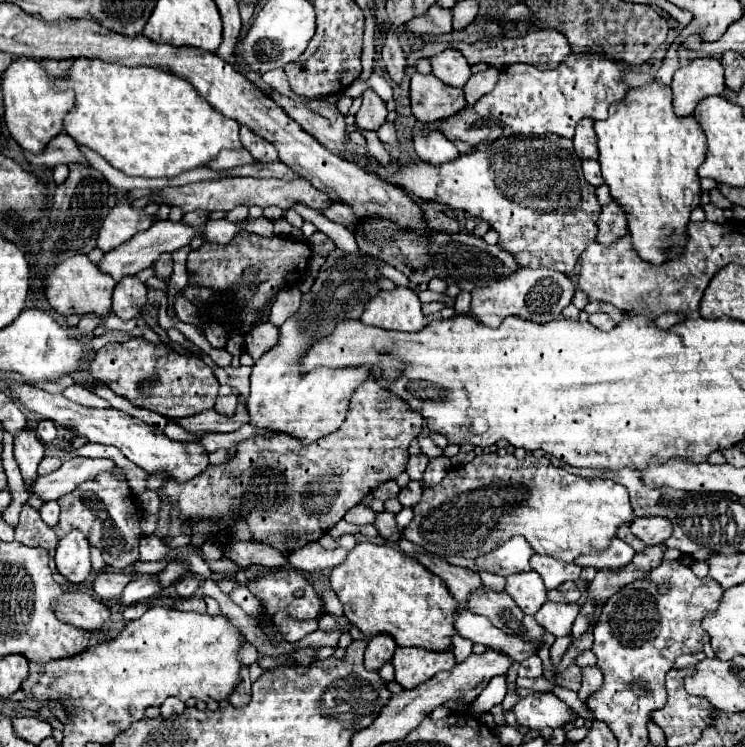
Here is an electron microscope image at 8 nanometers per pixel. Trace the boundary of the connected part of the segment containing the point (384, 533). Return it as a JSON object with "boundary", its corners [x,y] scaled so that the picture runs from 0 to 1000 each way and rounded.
{"boundary":[[[514,684],[514,687],[506,689],[506,695],[503,695],[503,705],[509,708],[511,719],[517,719],[517,722],[525,722],[528,716],[533,716],[533,722],[541,722],[541,711],[533,705],[530,689],[522,687],[522,684]]]}

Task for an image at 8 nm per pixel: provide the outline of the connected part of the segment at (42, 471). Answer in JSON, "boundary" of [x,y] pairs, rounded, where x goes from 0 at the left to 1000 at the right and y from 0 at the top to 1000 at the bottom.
{"boundary":[[[60,612],[55,620],[52,620],[52,636],[66,636],[66,633],[71,633],[74,628],[79,628],[82,625],[82,614],[79,612]]]}

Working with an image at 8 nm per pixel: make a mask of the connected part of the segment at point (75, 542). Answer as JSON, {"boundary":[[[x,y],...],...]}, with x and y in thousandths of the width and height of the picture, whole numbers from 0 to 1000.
{"boundary":[[[98,708],[85,722],[79,722],[74,735],[74,754],[77,764],[87,770],[95,780],[111,780],[117,770],[122,767],[119,754],[119,724],[114,722],[114,714],[106,708]]]}

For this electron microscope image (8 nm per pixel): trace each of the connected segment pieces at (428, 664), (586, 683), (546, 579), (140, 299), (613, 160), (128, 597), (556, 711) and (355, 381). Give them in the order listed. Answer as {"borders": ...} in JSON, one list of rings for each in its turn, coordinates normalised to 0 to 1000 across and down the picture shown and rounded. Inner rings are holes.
{"borders":[[[[533,866],[528,877],[530,912],[541,922],[554,922],[579,909],[589,898],[603,898],[613,890],[608,866],[597,871],[576,871],[565,866]]],[[[785,893],[783,896],[783,917],[777,922],[777,936],[783,944],[788,944],[788,936],[796,930],[796,925],[804,925],[809,917],[809,904],[804,893]]],[[[721,740],[713,746],[713,762],[718,762],[726,770],[732,788],[745,788],[758,778],[774,778],[780,770],[777,756],[758,754],[740,743],[721,743]]],[[[168,368],[157,376],[152,390],[152,419],[162,427],[181,427],[197,403],[197,384],[181,368]]],[[[874,108],[863,116],[850,116],[842,122],[842,127],[823,138],[817,143],[817,157],[809,159],[809,162],[799,162],[799,178],[801,178],[801,197],[804,197],[804,221],[807,221],[807,229],[809,229],[809,240],[812,245],[817,248],[820,253],[820,264],[828,266],[828,272],[834,272],[834,277],[839,277],[839,282],[844,282],[844,312],[850,317],[850,331],[852,336],[860,341],[860,347],[871,349],[871,352],[890,352],[893,347],[898,347],[898,339],[906,336],[906,333],[914,333],[919,328],[919,304],[925,299],[925,285],[938,274],[938,261],[941,261],[941,253],[938,253],[938,234],[936,234],[936,224],[946,216],[946,181],[944,181],[944,173],[938,167],[938,162],[933,159],[933,154],[925,154],[925,157],[909,157],[906,149],[903,149],[903,141],[901,141],[901,116],[898,114],[887,114],[882,108]]],[[[189,770],[189,775],[181,775],[179,780],[173,780],[173,786],[168,786],[165,799],[157,807],[165,813],[181,810],[181,807],[189,807],[189,805],[205,799],[211,791],[213,791],[211,772],[208,770]]],[[[713,928],[699,933],[689,946],[689,954],[699,973],[707,976],[748,976],[764,965],[764,946],[742,928]]],[[[447,333],[436,344],[431,368],[423,373],[417,390],[404,398],[401,416],[374,438],[374,459],[340,489],[337,529],[332,534],[340,569],[401,585],[409,593],[420,593],[458,572],[468,548],[468,534],[495,505],[495,491],[423,491],[417,499],[404,499],[407,481],[415,465],[426,454],[444,448],[455,430],[485,424],[490,406],[511,390],[509,373],[511,360],[506,357],[506,344],[490,339],[466,341],[458,333]]]]}

